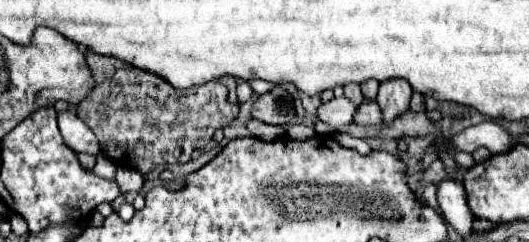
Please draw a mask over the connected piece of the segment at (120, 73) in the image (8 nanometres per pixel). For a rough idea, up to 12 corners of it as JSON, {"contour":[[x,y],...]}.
{"contour":[[86,53],[78,105],[102,153],[144,177],[238,117],[210,81],[172,89]]}

